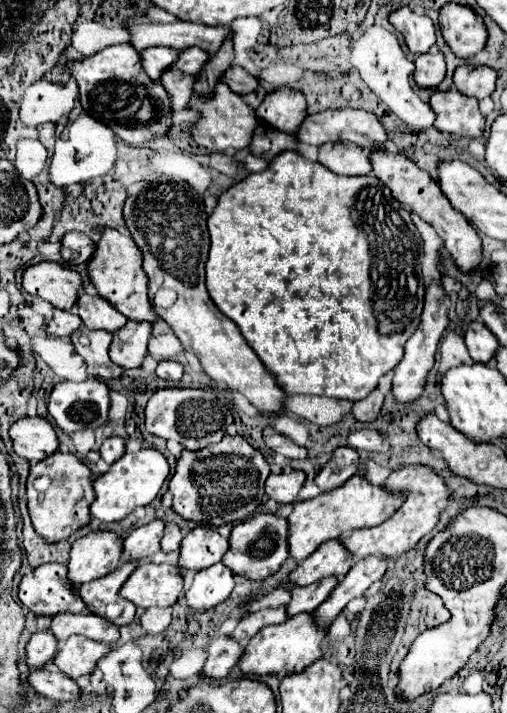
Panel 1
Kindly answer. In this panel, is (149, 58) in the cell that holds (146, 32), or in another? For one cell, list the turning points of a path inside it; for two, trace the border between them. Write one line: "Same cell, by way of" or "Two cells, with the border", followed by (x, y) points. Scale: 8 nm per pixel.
Two cells, with the border (140, 52), (144, 49), (147, 49), (148, 47), (153, 46), (171, 47), (172, 49), (179, 50)

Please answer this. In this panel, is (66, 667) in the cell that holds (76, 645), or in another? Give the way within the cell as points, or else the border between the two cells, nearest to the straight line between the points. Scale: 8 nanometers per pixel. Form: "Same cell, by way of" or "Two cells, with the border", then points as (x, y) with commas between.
Same cell, by way of (75, 657)

